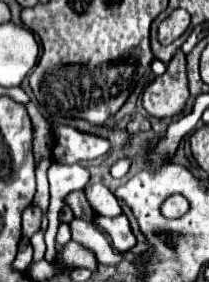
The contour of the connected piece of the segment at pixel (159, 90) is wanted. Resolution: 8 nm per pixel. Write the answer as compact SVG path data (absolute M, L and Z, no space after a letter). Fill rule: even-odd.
M177 50L163 76L157 76L143 92L143 108L155 118L171 118L183 112L189 100L185 54Z

